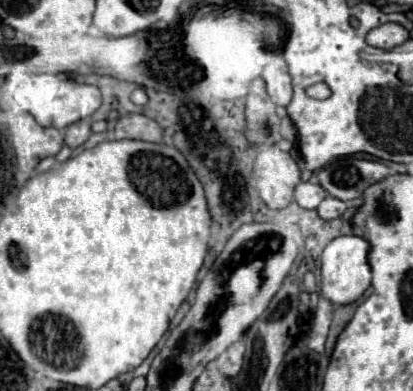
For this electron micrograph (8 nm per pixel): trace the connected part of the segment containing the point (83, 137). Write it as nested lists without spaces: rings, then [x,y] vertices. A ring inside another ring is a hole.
[[[77,121],[65,129],[65,145],[75,149],[75,147],[83,145],[89,139],[89,135],[91,135],[89,121]]]

